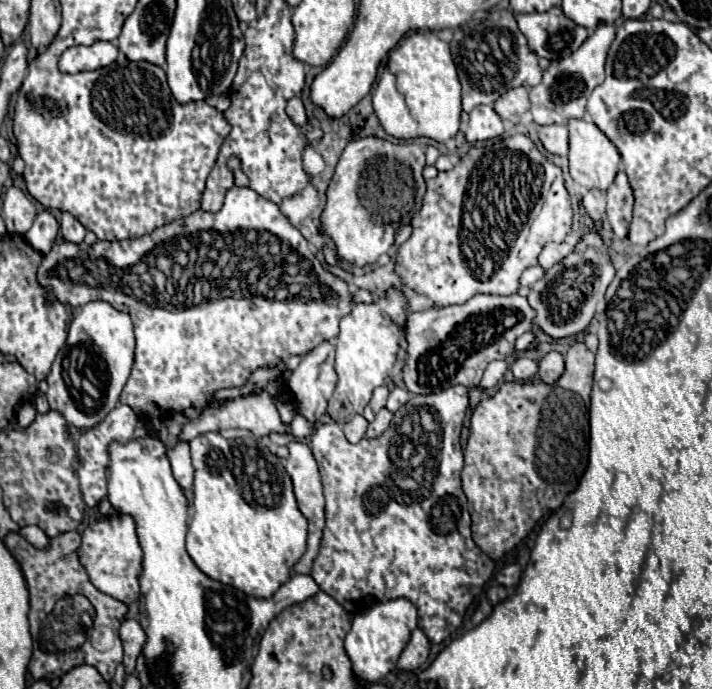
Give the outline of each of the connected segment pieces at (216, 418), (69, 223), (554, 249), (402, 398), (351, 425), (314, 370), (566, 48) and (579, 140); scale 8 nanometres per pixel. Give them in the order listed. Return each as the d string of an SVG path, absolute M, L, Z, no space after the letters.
M260 391L260 393L252 393L250 397L238 397L238 399L228 399L222 405L218 405L218 409L204 409L194 421L188 421L186 427L182 429L182 433L178 435L180 441L190 441L194 435L200 433L208 433L208 431L222 431L222 429L246 429L250 433L254 433L256 437L264 437L270 433L288 433L290 425L286 425L280 417L278 417L278 409L274 405L274 401L270 401L270 393Z
M62 213L62 221L60 221L60 231L62 231L62 237L70 243L82 243L84 241L84 235L86 235L86 227L70 213Z
M546 243L542 247L542 253L538 255L538 265L542 269L550 269L554 263L562 261L572 251L572 245L568 243Z
M394 387L392 391L390 391L390 395L388 395L388 403L386 403L386 409L390 409L392 413L394 411L398 411L408 399L412 397L412 393L408 391L408 389L404 389L404 387Z
M358 415L358 417L354 417L352 421L348 421L348 423L344 425L344 435L346 435L346 439L348 439L350 443L358 443L358 441L364 437L366 427L368 427L368 421L366 421L362 415Z
M322 341L292 371L288 389L300 401L298 413L310 421L318 421L326 413L326 405L334 387L334 345L330 341Z
M560 7L544 13L516 15L516 21L520 31L528 39L530 49L538 57L546 57L550 61L568 57L588 37L588 31L570 21Z
M570 119L566 123L566 127L568 127L568 141L570 141L570 151L568 151L570 177L582 187L606 191L612 185L612 181L622 165L618 149L610 143L610 139L592 121Z

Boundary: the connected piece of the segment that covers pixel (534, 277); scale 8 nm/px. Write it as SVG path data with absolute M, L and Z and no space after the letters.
M536 265L536 267L530 267L530 269L524 269L524 273L522 273L522 277L520 277L520 285L522 287L528 287L528 285L532 285L534 281L538 281L540 277L542 277L542 269Z

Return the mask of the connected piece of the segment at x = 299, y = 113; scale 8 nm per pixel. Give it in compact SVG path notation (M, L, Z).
M292 97L286 105L286 115L296 123L296 125L304 125L306 123L306 113L304 113L304 105L300 97Z

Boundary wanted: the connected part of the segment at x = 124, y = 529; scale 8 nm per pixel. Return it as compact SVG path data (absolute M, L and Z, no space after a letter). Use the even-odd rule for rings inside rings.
M110 515L106 519L100 519L92 525L88 525L82 533L82 545L78 547L78 559L82 561L82 567L86 569L92 585L130 605L138 601L140 597L140 585L138 585L138 573L142 569L142 549L136 537L134 519L128 515Z

